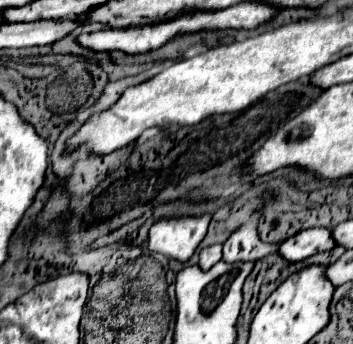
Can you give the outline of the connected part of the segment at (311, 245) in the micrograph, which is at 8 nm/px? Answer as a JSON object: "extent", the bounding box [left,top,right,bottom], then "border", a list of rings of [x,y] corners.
{"extent":[280,228,336,262],"border":[[[308,228],[286,238],[280,244],[280,256],[288,262],[300,262],[318,252],[332,250],[334,246],[336,242],[332,240],[332,234],[326,228]]]}

